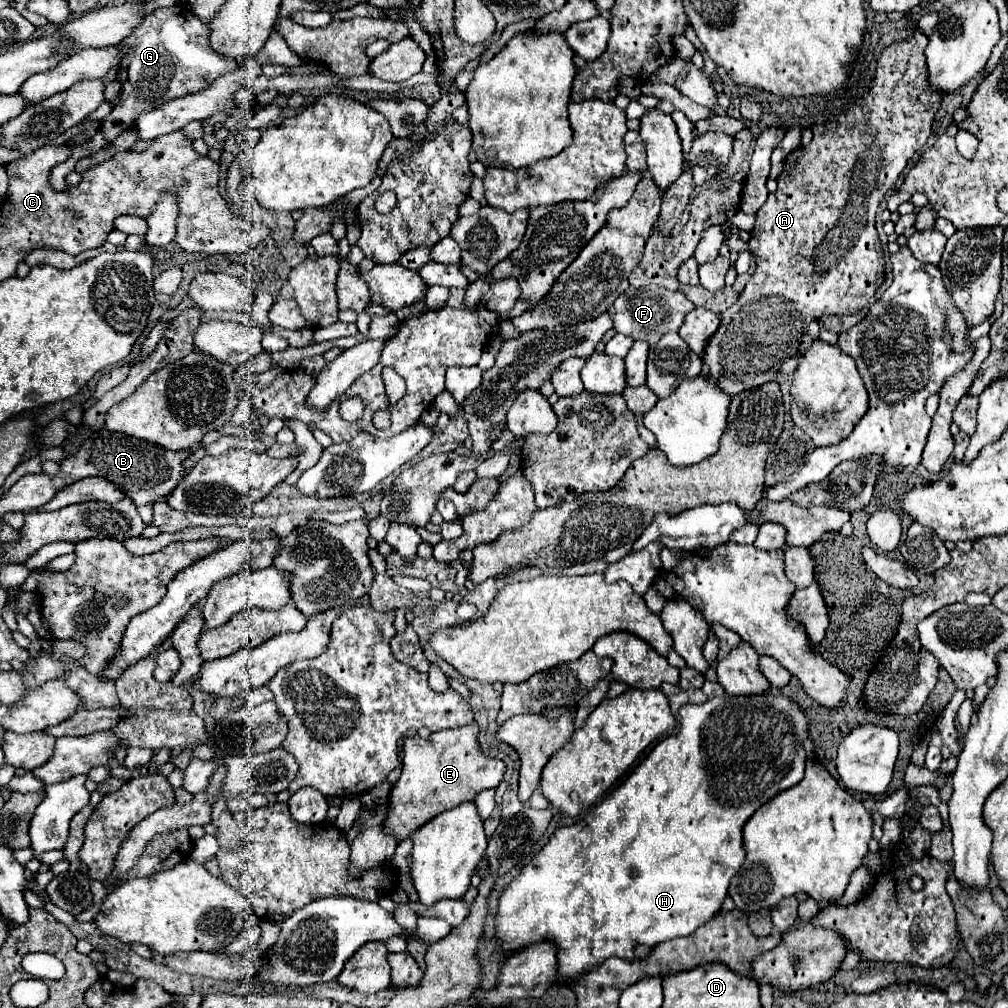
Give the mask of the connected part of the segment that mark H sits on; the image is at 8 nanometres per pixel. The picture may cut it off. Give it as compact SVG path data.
M724 694L720 698L712 698L704 704L684 704L680 710L680 722L676 734L666 736L660 740L650 754L636 766L636 770L612 792L608 794L598 806L594 806L582 820L578 820L572 826L558 828L550 842L532 858L530 864L524 866L518 878L506 886L506 890L500 896L498 916L496 916L496 936L502 940L504 950L514 952L518 948L524 948L528 944L540 942L540 940L552 940L558 946L558 982L568 982L582 972L590 970L592 966L602 964L602 960L610 956L634 960L632 948L634 944L646 944L654 948L656 944L672 938L690 936L696 928L706 924L720 908L728 894L728 886L732 876L738 872L742 862L746 860L744 844L742 844L742 828L750 820L750 816L768 800L772 800L782 790L798 784L804 778L804 764L806 764L806 752L802 748L802 742L808 738L808 716L800 708L800 704L784 694L756 694L756 696L730 696Z

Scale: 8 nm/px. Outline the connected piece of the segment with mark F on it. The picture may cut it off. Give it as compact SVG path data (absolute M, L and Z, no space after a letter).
M648 286L644 292L640 290L638 294L622 294L616 304L614 304L614 314L612 314L612 322L616 332L622 332L626 336L632 336L634 340L646 340L648 344L656 344L664 334L678 330L682 326L682 320L686 316L686 312L694 310L696 306L686 300L686 296L676 290L662 290L654 286L654 290L650 290L652 286Z

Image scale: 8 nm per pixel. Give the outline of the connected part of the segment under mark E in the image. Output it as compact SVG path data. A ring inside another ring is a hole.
M474 722L460 728L432 732L428 738L412 736L404 740L404 768L400 780L390 792L390 816L386 820L386 832L398 836L398 842L408 838L410 832L432 820L436 814L474 800L478 792L496 788L500 784L506 772L506 764L482 752L478 732L480 726Z

